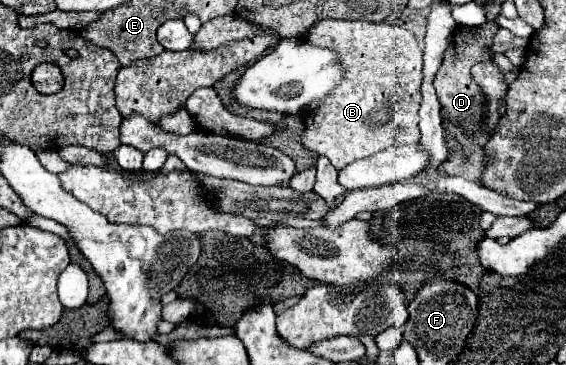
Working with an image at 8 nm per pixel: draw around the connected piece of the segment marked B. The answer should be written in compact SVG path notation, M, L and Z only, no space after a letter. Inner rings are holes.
M318 20L318 24L314 24L302 36L302 40L312 46L336 50L344 70L344 78L334 88L334 92L326 94L318 102L306 104L302 110L302 118L306 124L302 132L302 146L306 150L326 156L336 170L342 170L350 162L368 158L392 144L414 144L420 140L418 108L422 100L422 48L410 30L392 24L374 24L366 20Z

